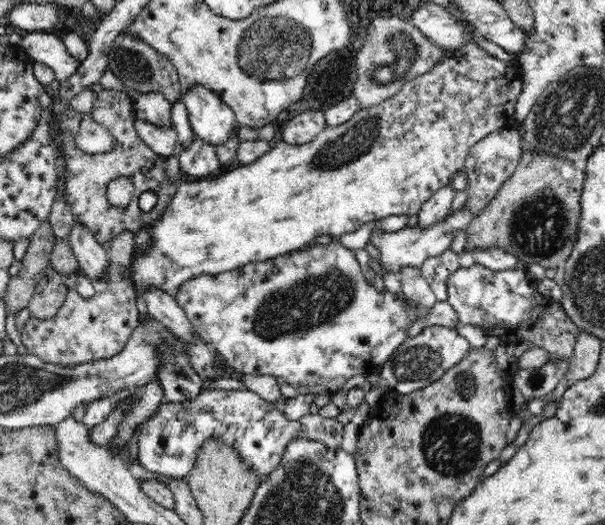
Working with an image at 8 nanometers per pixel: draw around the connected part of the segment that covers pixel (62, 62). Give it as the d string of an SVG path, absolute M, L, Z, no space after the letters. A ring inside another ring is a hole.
M30 32L22 38L22 48L34 61L49 66L56 75L57 81L71 77L80 66L67 53L61 38L46 32Z

